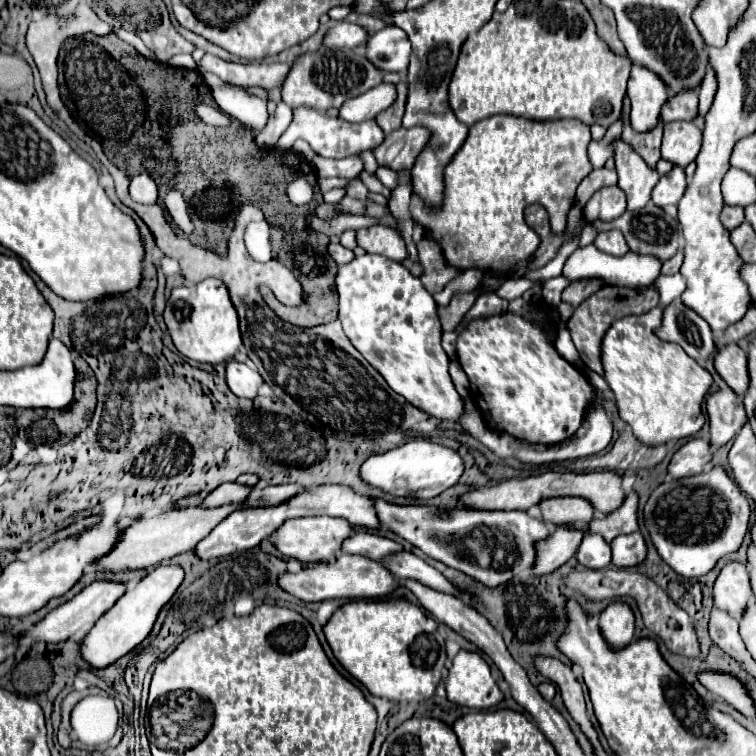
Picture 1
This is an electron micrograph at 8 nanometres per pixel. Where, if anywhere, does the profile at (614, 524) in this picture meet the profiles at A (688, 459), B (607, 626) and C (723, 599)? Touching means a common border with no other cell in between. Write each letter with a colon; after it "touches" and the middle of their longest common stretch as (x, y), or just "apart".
A: apart
B: apart
C: apart

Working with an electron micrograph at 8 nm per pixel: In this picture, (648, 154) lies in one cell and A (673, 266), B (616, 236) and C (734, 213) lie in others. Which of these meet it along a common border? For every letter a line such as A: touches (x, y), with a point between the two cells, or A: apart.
A: apart
B: apart
C: apart

